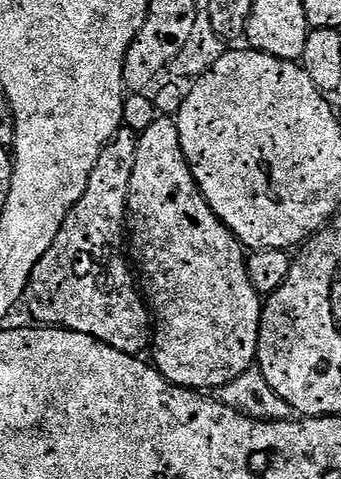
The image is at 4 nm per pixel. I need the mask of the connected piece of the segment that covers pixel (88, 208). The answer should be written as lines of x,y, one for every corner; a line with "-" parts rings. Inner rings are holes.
126,131
116,133
111,142
105,146
103,154
99,157
99,166
95,168
87,184
85,195
71,208
71,214
65,219
57,239
32,271
31,281
27,285
25,294
25,306
27,305
32,319
35,320
32,322
43,327
68,329
74,333
89,335
117,351
132,355
142,354
142,349
146,345
148,348
153,337
153,321
149,316
148,306
141,296
132,262
129,257
127,262
127,257
123,254
125,222
129,217
127,196
129,183
133,179
138,146
136,134
126,133

